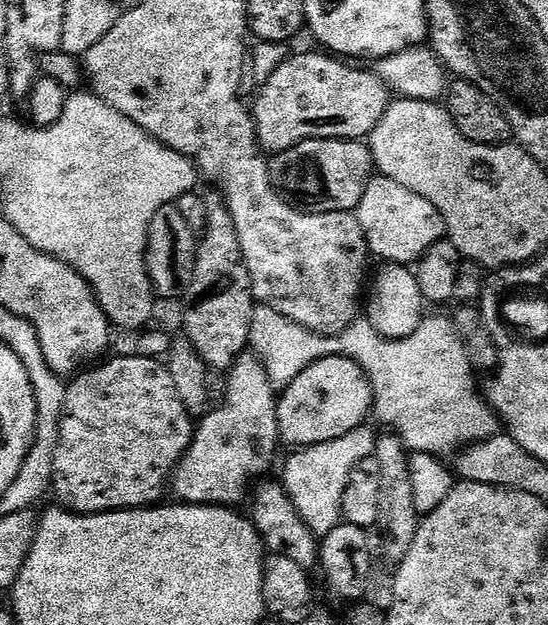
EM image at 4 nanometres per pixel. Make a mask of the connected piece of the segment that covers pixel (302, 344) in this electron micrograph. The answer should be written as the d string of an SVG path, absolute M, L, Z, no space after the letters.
M258 305L253 311L253 327L249 337L252 349L261 363L267 368L274 386L284 388L311 364L327 356L343 356L355 360L367 377L373 389L372 413L377 414L379 421L405 443L405 449L418 454L452 455L466 446L474 446L477 442L487 440L499 432L497 411L489 405L486 395L477 391L475 371L469 364L469 357L463 348L463 340L459 340L457 329L452 321L446 318L426 317L421 326L405 339L384 338L366 320L352 322L343 332L335 336L316 334L291 320L287 316L279 316L271 308Z

